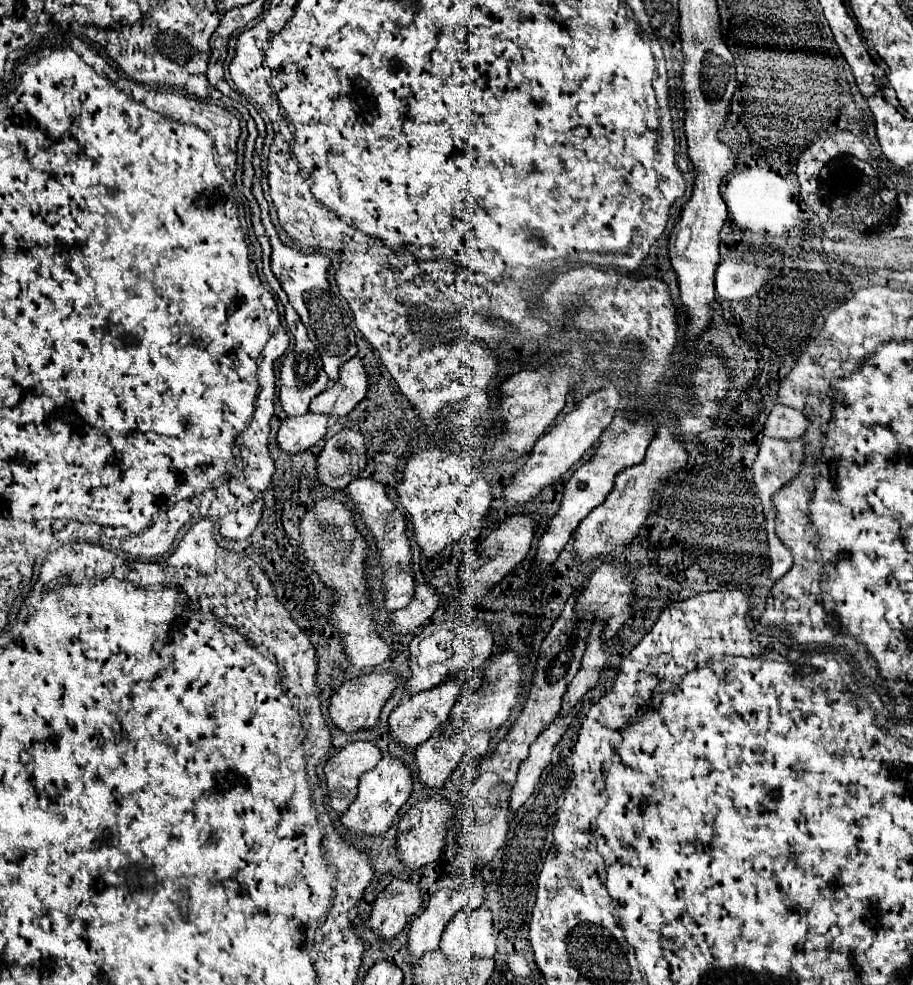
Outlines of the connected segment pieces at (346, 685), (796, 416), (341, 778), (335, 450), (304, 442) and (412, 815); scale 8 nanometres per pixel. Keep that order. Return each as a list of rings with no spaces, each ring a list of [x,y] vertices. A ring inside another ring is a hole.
[[[371,672],[371,674],[363,674],[353,680],[343,682],[335,690],[335,694],[329,698],[329,716],[331,716],[333,724],[347,734],[373,728],[379,720],[383,704],[387,702],[387,698],[395,690],[395,686],[397,686],[395,672]]]
[[[775,404],[767,422],[763,424],[763,434],[777,440],[795,440],[803,436],[807,424],[809,420],[805,420],[801,412],[783,404]]]
[[[351,742],[331,756],[323,768],[327,786],[327,804],[343,814],[357,796],[357,780],[361,772],[375,768],[381,752],[373,742]]]
[[[341,430],[327,440],[317,458],[317,482],[333,490],[343,490],[367,464],[365,436],[359,430]]]
[[[307,412],[305,416],[297,416],[297,420],[283,420],[277,432],[277,446],[287,454],[305,452],[315,446],[327,432],[329,416]]]
[[[421,800],[419,804],[415,804],[413,808],[409,808],[401,820],[399,820],[399,828],[397,828],[397,858],[401,862],[401,866],[405,868],[405,876],[409,876],[413,870],[419,870],[421,866],[433,862],[439,858],[441,848],[445,844],[445,826],[447,820],[451,820],[451,810],[453,806],[447,804],[447,800]]]

